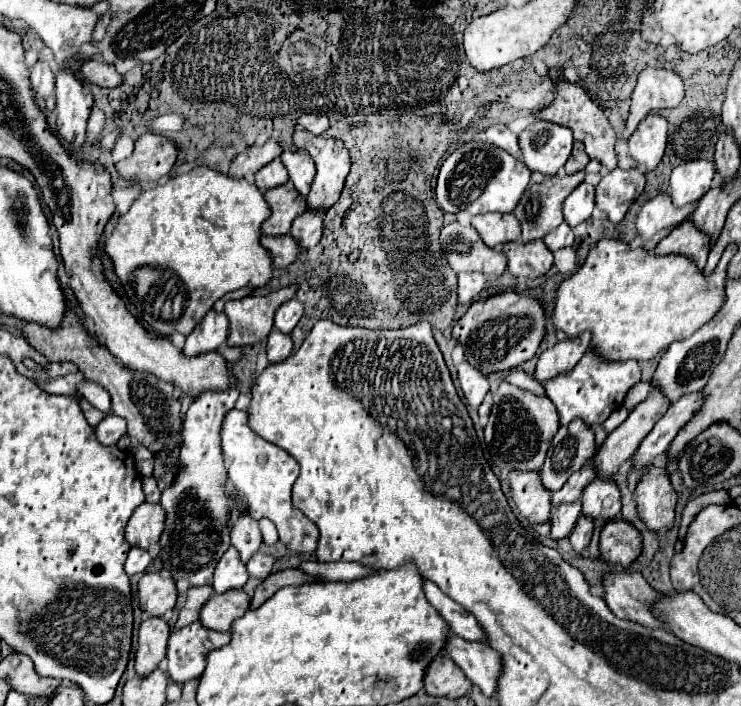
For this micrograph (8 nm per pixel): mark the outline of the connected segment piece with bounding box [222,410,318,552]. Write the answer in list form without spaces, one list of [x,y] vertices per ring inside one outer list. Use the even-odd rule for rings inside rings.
[[[230,410],[222,428],[222,452],[230,460],[228,478],[236,490],[248,500],[248,514],[254,520],[268,518],[276,524],[280,540],[294,552],[314,552],[318,546],[318,530],[300,510],[292,506],[292,486],[300,476],[298,462],[278,446],[262,440],[248,426],[244,410]]]

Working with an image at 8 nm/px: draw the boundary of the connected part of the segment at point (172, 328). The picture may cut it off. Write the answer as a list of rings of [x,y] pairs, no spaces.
[[[198,166],[186,174],[170,176],[154,188],[142,190],[130,210],[120,216],[112,234],[104,240],[104,252],[126,296],[144,320],[162,336],[174,332],[188,336],[218,298],[250,284],[254,288],[264,286],[270,280],[272,260],[260,246],[260,224],[268,216],[270,208],[254,184]]]

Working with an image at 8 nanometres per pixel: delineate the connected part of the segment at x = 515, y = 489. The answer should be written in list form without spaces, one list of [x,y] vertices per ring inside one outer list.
[[[510,472],[510,486],[512,498],[522,516],[526,516],[532,524],[550,520],[552,492],[542,486],[538,472]]]

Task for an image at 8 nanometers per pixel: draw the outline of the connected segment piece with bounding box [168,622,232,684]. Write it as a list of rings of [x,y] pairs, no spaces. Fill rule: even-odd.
[[[200,622],[174,630],[168,640],[168,674],[172,682],[182,684],[200,678],[208,652],[228,644],[230,636],[230,632],[208,630]]]

